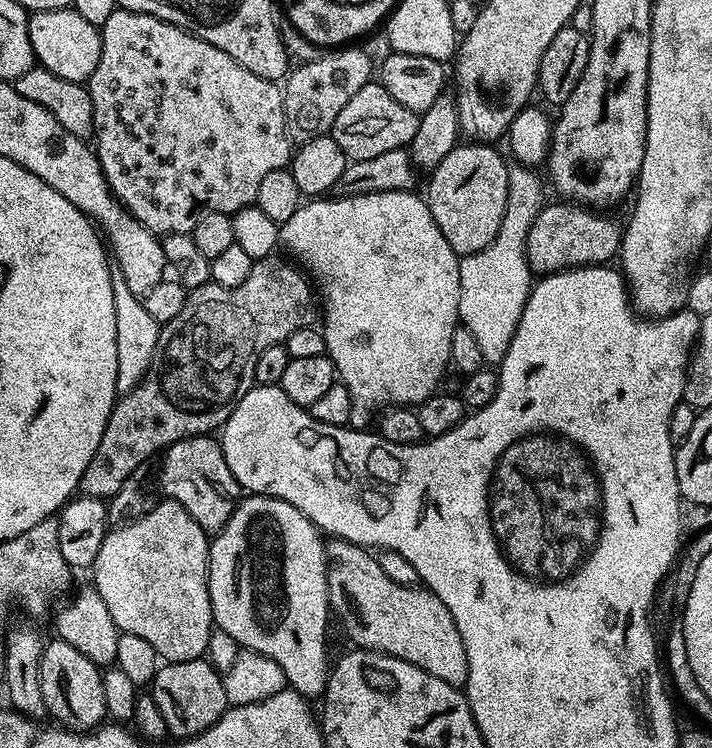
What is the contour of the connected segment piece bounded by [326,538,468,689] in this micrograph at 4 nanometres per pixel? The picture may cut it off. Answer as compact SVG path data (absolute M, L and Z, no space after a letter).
M332 538L327 541L326 551L328 554L328 606L331 615L335 619L336 616L340 619L345 634L356 643L353 645L357 649L402 658L410 662L410 666L418 666L418 670L426 670L426 674L434 674L434 678L442 678L442 682L458 689L463 689L467 685L468 663L462 634L458 634L458 626L454 626L454 618L450 618L450 610L446 610L446 606L434 593L423 586L412 587L394 582L382 570L375 555L359 544Z

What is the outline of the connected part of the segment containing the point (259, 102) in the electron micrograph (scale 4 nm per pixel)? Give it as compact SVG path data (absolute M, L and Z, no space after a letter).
M117 7L116 12L110 14L110 18L106 18L104 24L99 25L99 29L102 54L98 58L94 74L86 81L86 87L90 94L90 106L94 106L92 126L94 151L102 166L102 174L106 178L108 189L116 195L117 200L128 209L128 213L139 224L155 232L160 238L183 232L191 234L201 214L205 212L237 214L236 212L242 211L243 208L251 209L255 205L262 178L266 178L266 174L279 168L288 168L294 151L294 144L288 138L284 121L284 94L281 85L275 80L258 78L258 74L250 74L246 66L238 66L238 62L234 62L230 54L218 50L218 46L150 14L128 12L125 8Z

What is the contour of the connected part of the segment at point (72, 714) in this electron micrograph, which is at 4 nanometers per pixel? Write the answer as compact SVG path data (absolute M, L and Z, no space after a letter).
M52 638L45 643L41 656L41 688L45 710L57 725L74 732L91 732L105 723L108 711L102 695L102 672L86 654L74 650L70 642Z

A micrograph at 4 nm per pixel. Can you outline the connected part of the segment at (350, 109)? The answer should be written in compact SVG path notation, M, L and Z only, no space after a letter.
M370 82L342 106L338 118L334 118L334 126L330 135L338 146L348 155L349 161L369 160L378 154L386 154L386 150L408 148L412 143L414 134L418 134L420 116L415 112L406 110L402 102L394 102L390 94L378 82Z

